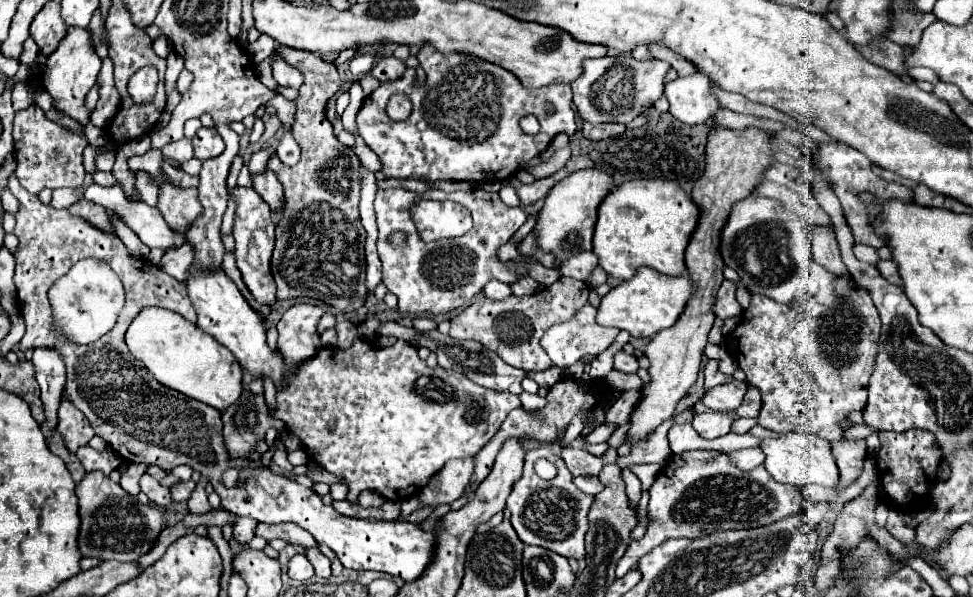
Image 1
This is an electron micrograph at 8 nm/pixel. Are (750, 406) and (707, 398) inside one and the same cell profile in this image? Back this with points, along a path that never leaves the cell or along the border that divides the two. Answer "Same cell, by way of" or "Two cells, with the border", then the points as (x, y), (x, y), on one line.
Two cells, with the border (732, 414), (742, 404), (742, 401), (746, 396), (747, 390), (749, 389), (749, 386)

